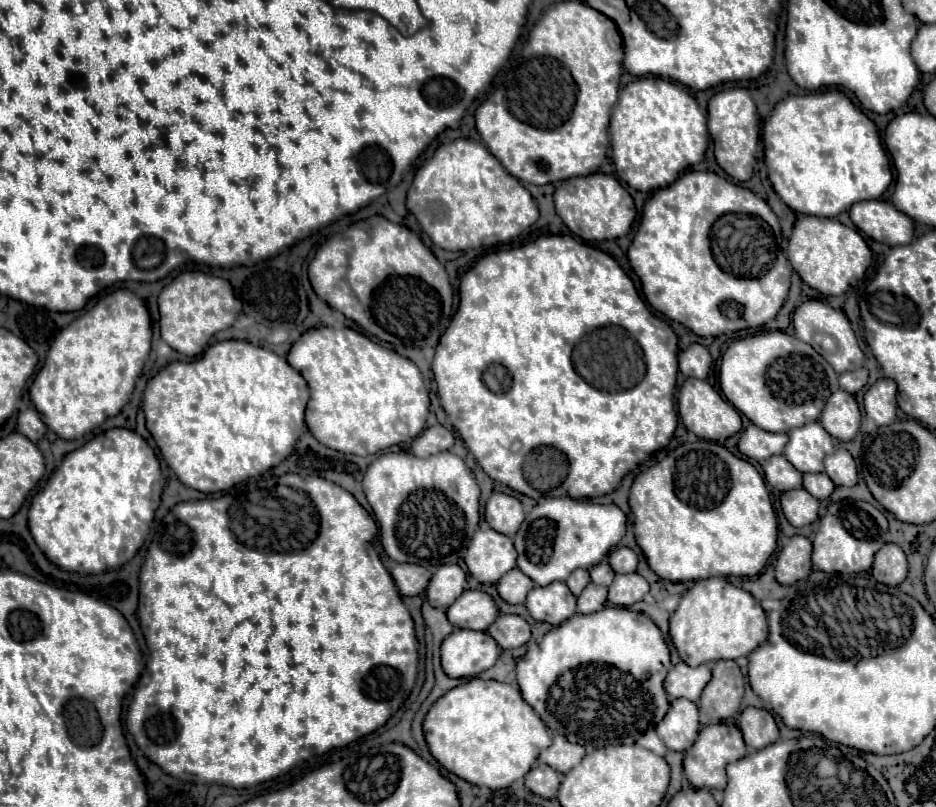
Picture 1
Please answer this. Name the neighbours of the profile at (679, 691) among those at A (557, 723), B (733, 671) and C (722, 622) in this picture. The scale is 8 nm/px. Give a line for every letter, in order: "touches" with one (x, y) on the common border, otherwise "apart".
A: touches (664, 681)
B: touches (707, 683)
C: touches (696, 665)

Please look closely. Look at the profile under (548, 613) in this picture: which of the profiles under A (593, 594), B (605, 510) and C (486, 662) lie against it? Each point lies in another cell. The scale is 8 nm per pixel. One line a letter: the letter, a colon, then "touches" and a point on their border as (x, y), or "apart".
A: touches (575, 605)
B: touches (550, 583)
C: apart

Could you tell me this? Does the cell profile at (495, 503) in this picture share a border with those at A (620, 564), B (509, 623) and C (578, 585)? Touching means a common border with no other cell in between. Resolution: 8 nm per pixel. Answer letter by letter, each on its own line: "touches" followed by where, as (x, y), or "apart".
A: apart
B: apart
C: apart

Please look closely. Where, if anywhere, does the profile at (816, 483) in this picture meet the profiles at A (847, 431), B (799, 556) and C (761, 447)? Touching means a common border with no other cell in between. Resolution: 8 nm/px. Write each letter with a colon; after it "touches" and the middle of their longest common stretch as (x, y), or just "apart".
A: apart
B: apart
C: apart

